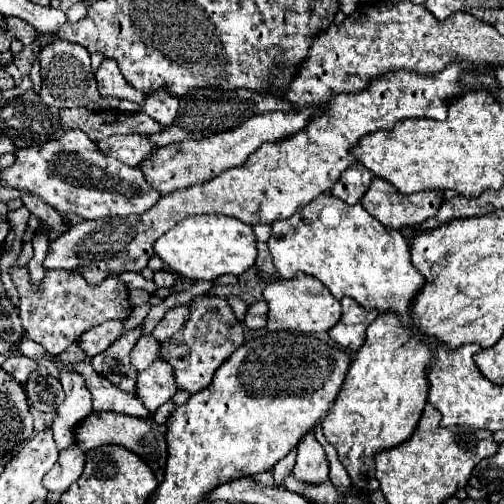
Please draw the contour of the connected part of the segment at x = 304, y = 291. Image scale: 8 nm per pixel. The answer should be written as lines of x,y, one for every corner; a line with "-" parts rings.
298,273
292,279
278,279
264,289
264,301
268,303
268,329
270,331
290,330
313,335
328,332
342,317
342,305
324,289
322,281

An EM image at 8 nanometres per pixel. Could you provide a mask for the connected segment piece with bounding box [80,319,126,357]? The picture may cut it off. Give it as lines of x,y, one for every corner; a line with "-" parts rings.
112,319
112,321
106,321
104,325
98,325
96,329
90,329
88,333
84,333
80,337
84,353
88,353
90,357
94,357
96,353
108,349
122,335
124,323
126,323
126,319
122,319
122,321

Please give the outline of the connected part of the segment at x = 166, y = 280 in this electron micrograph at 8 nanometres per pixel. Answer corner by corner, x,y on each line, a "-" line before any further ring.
162,269
162,271
156,271
154,273
154,283
156,287
162,287
162,289
170,289
176,281
176,275
174,273
168,273
168,269

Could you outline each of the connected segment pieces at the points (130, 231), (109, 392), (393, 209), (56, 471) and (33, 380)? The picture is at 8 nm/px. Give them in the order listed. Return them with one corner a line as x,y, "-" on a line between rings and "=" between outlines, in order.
448,65
448,71
440,73
440,77
392,73
392,77
380,77
380,81
372,83
372,89
364,89
364,93
336,95
326,103
326,111
320,113
304,133
298,133
292,141
282,141
280,145
262,145
242,167
232,167
204,185
192,185
164,195
156,205
136,217
78,221
50,243
44,267
76,269
90,285
96,285
108,275
142,271
154,255
154,241
190,215
228,215
248,225
270,225
276,219
292,217
296,209
306,207
320,193
330,191
340,173
354,165
350,149
362,135
378,129
390,131
394,123
410,117
444,121
446,99
462,95
464,91
456,89
456,77
460,77
456,65
=
90,363
78,365
76,369
80,369
84,373
84,379
88,381
94,411
116,411
116,413
124,413
124,415
132,415
132,417
142,417
142,419
152,417
152,413
144,407
144,403
140,401
140,397
136,397
134,391
118,389
108,379
100,377
92,369
=
374,179
360,205
386,229
408,229
434,217
442,205
442,191
400,195
388,181
=
74,445
72,449
60,451
60,457
54,465
54,469
44,477
44,487
48,491
64,493
74,481
80,479
84,467
84,453
=
36,373
24,385
28,403
40,413
54,413
64,401
62,383
52,375

